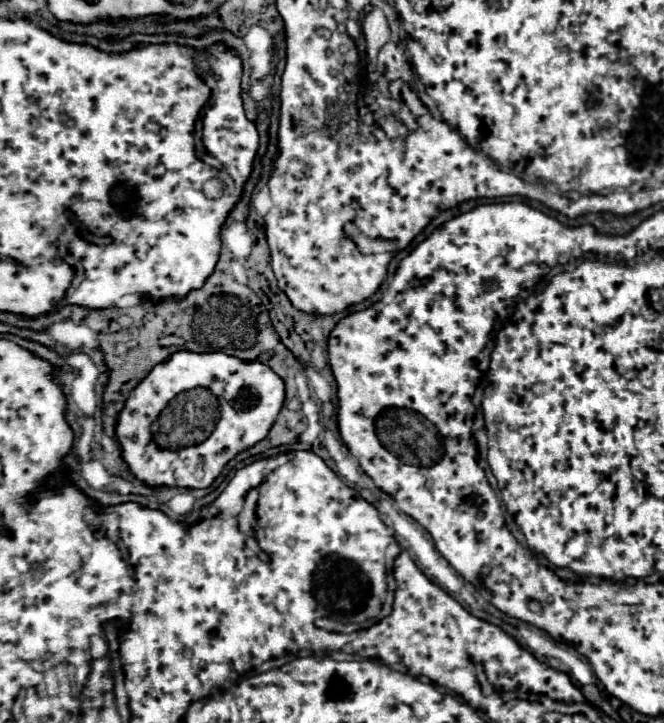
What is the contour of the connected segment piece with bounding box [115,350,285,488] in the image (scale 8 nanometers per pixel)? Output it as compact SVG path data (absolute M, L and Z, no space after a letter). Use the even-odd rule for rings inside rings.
M175 352L169 360L157 364L147 378L143 378L137 388L127 398L123 412L115 424L115 434L121 446L121 458L127 462L129 472L143 484L151 488L209 488L213 480L221 474L223 466L235 458L243 448L261 442L269 428L273 426L285 400L283 380L261 362L243 362L239 358L227 356L223 352L195 354L195 352ZM207 388L217 396L221 404L221 420L217 424L219 432L213 432L205 444L181 450L159 450L151 444L151 422L169 404L173 396L183 390Z

